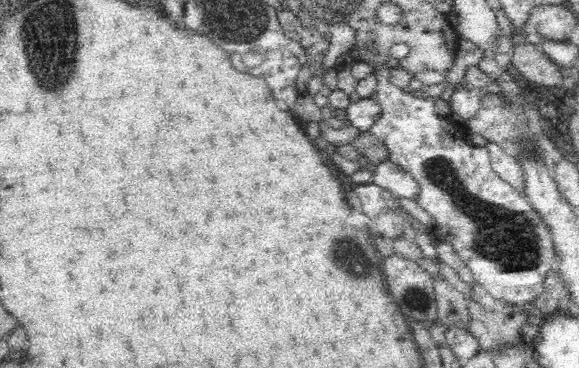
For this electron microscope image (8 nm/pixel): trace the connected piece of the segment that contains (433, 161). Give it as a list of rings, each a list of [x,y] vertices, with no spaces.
[[[373,62],[370,66],[377,79],[372,95],[381,107],[381,119],[369,129],[372,135],[385,142],[391,149],[391,162],[411,172],[423,186],[423,195],[417,203],[437,217],[436,237],[449,242],[456,253],[471,269],[474,281],[479,283],[493,298],[524,305],[534,301],[545,289],[544,281],[552,270],[551,264],[556,247],[551,227],[547,226],[541,212],[535,210],[528,198],[503,181],[493,169],[489,150],[475,147],[467,139],[468,129],[464,125],[451,123],[445,116],[435,112],[432,94],[409,93],[391,83],[392,62]]]

